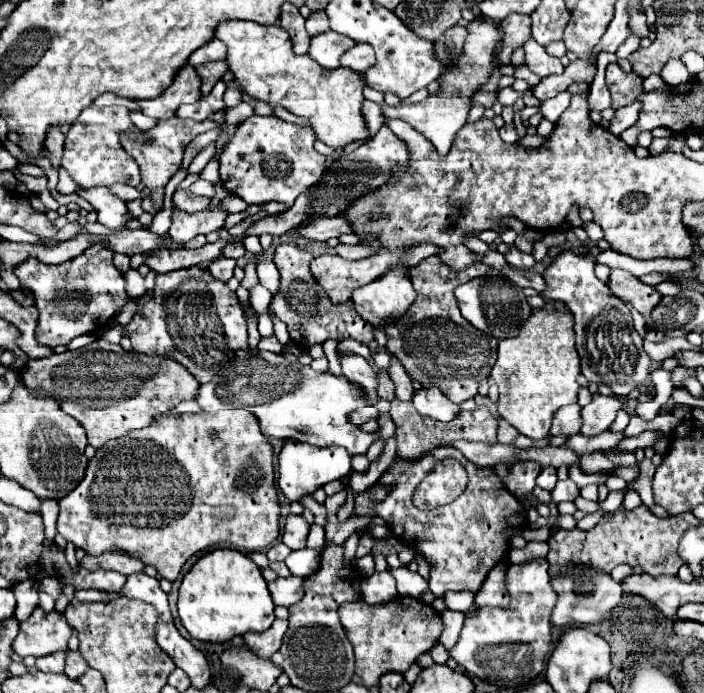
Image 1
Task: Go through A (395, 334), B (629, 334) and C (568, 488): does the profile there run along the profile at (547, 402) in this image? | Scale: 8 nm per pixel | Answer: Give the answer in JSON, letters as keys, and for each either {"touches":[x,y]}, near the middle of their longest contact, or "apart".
{"A":{"touches":[496,358]},"B":{"touches":[575,340]},"C":"apart"}

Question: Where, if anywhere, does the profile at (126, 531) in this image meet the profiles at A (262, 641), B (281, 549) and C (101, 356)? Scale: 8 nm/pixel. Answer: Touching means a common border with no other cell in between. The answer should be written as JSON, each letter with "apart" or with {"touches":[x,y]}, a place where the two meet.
{"A":"apart","B":{"touches":[271,544]},"C":{"touches":[134,429]}}

